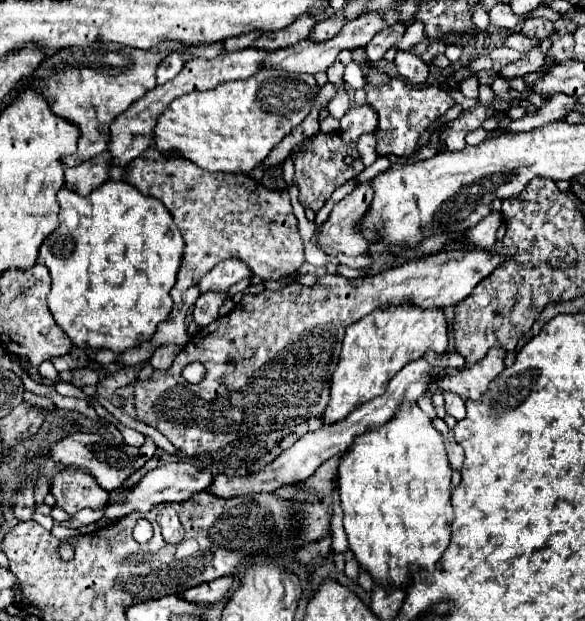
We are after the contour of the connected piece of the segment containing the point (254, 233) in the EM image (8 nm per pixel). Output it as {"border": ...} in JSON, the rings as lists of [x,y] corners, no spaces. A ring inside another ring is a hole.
{"border":[[[156,148],[144,150],[144,154],[134,158],[124,170],[124,182],[132,184],[146,196],[158,198],[168,208],[184,236],[184,254],[176,286],[170,292],[174,308],[168,322],[160,324],[156,338],[148,346],[118,354],[118,364],[134,366],[146,362],[154,348],[162,344],[184,346],[188,342],[186,314],[190,306],[194,306],[194,290],[198,290],[200,278],[218,262],[238,258],[252,270],[252,274],[272,280],[292,274],[304,264],[304,242],[298,234],[298,220],[292,212],[288,190],[268,190],[248,174],[200,170],[182,158],[166,158]]]}

